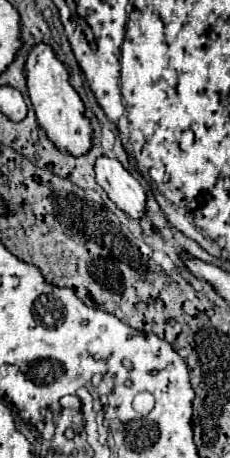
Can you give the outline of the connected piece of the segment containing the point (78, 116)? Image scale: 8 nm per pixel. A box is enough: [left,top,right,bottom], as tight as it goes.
[25,45,93,157]

